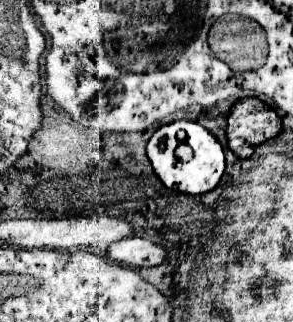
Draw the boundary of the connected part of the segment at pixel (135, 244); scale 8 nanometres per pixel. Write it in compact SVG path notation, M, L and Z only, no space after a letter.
M141 237L121 239L109 249L109 259L131 267L155 267L167 259L167 249Z

